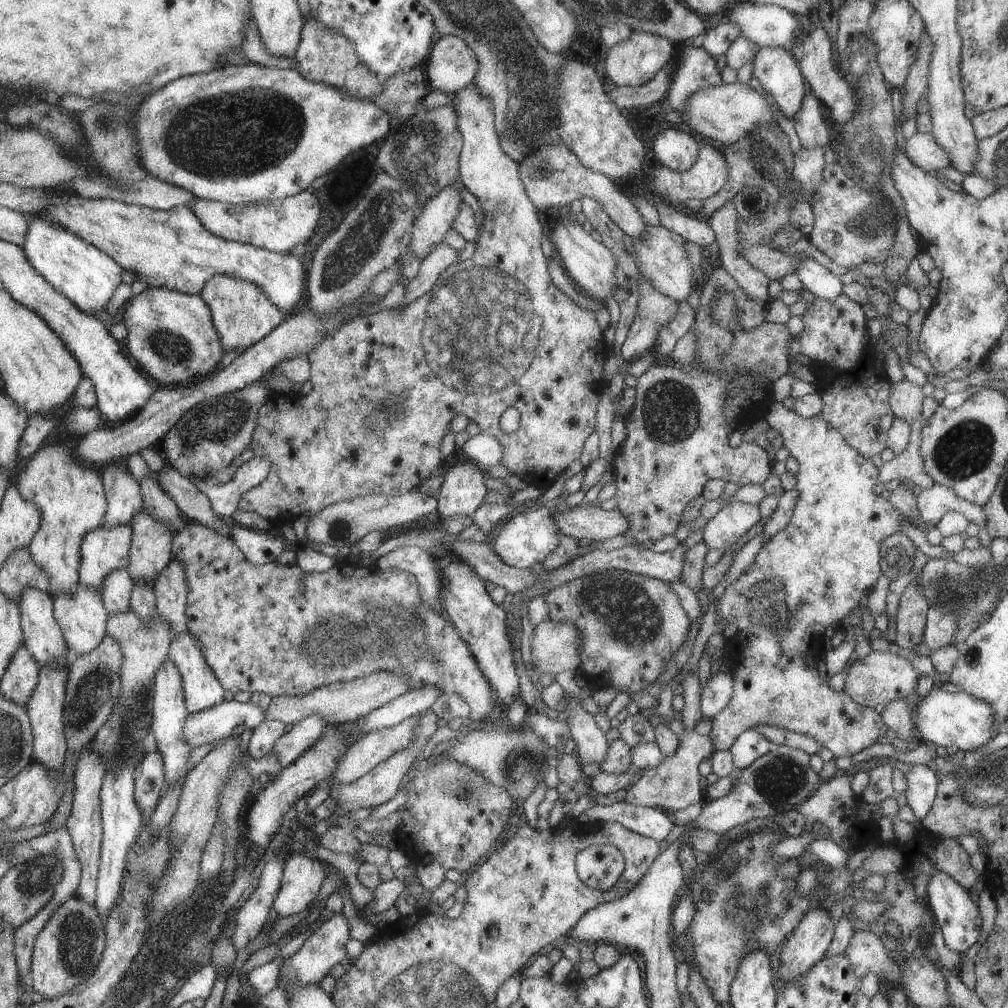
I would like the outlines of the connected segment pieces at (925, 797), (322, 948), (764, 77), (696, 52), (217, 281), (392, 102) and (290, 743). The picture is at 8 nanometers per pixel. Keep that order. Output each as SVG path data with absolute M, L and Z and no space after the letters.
M925 764L911 765L904 777L906 805L920 820L932 807L931 802L934 802L935 784L938 784L938 778L935 778L935 774Z
M340 912L333 913L319 926L302 944L299 950L292 956L283 960L279 966L277 975L277 988L283 994L289 996L289 988L295 988L295 984L301 986L319 985L325 976L330 974L331 968L345 957L345 944L349 940L349 925L347 919Z
M764 47L756 53L753 58L753 77L759 81L765 94L775 101L781 113L791 119L800 108L802 97L807 92L802 75L800 74L796 61L792 58L789 51L778 47Z
M687 46L677 54L677 68L667 86L667 100L679 113L687 108L687 100L701 88L721 83L721 63L701 47Z
M216 275L207 280L199 296L210 308L213 326L221 338L222 348L239 353L256 344L267 336L284 319L282 310L275 305L258 285L237 277Z
M419 64L406 71L395 72L395 75L385 78L384 83L383 92L371 96L370 101L400 122L414 114L429 91L425 69Z
M311 714L297 724L288 726L285 734L278 738L271 750L277 756L279 766L283 768L303 755L307 748L311 748L321 738L327 726L317 714Z

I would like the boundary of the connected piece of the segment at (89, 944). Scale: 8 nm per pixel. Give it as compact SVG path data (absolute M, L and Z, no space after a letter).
M78 895L73 896L55 912L47 927L38 935L30 973L33 990L42 1000L56 1000L83 985L95 975L103 959L107 942L106 920L99 914L96 906L89 905Z

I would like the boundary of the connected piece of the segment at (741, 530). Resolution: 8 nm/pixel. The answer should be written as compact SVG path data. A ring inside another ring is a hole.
M733 502L704 523L702 539L708 549L723 549L737 542L760 520L757 505Z

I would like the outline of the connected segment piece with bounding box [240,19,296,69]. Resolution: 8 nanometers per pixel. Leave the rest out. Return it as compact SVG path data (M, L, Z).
M253 19L246 24L243 36L245 36L245 38L243 38L243 42L241 42L240 50L248 63L258 64L259 66L265 66L267 68L296 68L294 58L281 58L281 56L277 58L277 56L273 56L271 52L265 50Z

